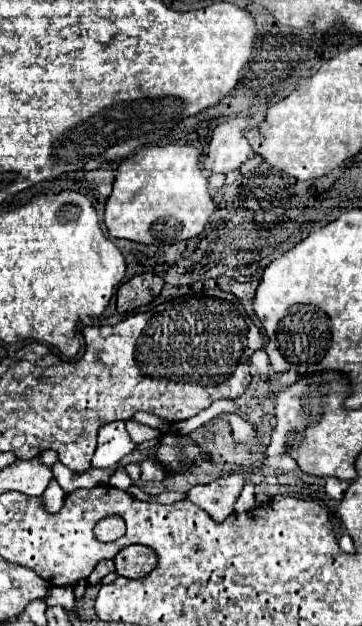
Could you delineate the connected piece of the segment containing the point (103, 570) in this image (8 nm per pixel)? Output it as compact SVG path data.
M101 561L95 569L93 569L93 573L89 575L89 579L87 579L87 583L89 585L97 585L107 573L111 573L111 571L115 571L115 565L113 565L113 561Z

